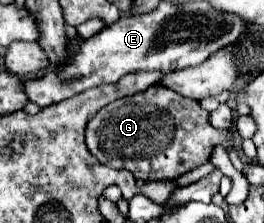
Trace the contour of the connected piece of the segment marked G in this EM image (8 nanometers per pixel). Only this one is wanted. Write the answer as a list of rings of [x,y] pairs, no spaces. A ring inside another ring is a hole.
[[[161,85],[105,105],[87,123],[87,149],[101,165],[127,169],[141,181],[175,181],[209,161],[215,145],[223,145],[227,131],[209,125],[209,113],[195,99],[187,99]]]

